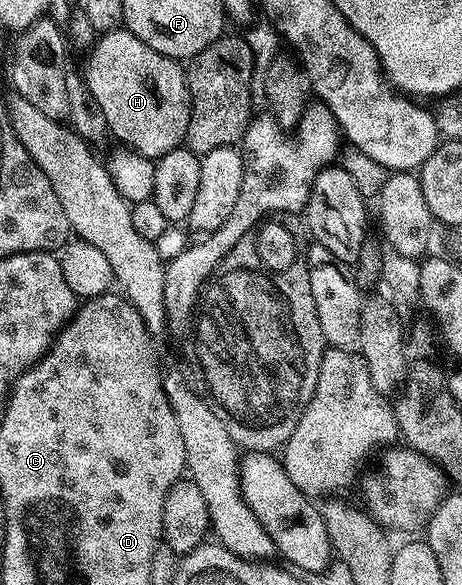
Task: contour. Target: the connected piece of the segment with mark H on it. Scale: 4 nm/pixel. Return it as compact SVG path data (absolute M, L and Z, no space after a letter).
M119 27L110 33L101 34L95 40L92 48L89 50L88 56L90 58L86 61L86 69L84 68L84 76L87 87L91 91L91 95L95 97L96 103L103 112L104 119L107 121L108 133L112 138L115 137L118 143L121 143L125 148L133 149L135 153L139 153L141 157L148 157L157 159L162 157L168 151L179 148L186 140L186 132L188 131L188 119L190 118L190 89L186 85L186 75L181 65L175 58L164 55L160 51L156 51L152 47L148 47L148 43L144 43L136 35L132 35L129 29Z

